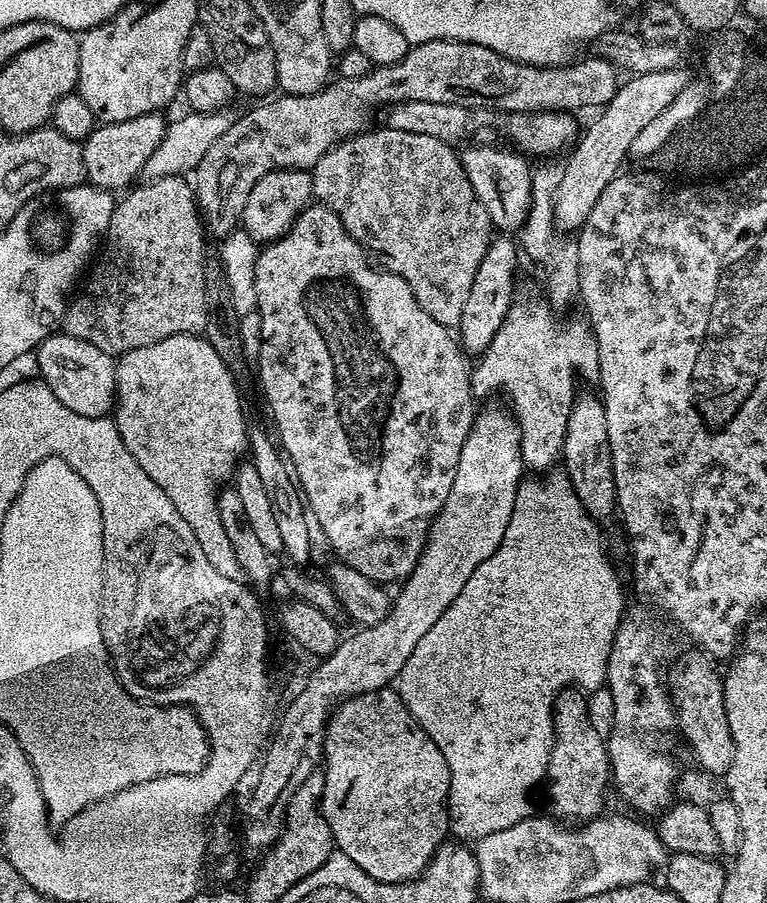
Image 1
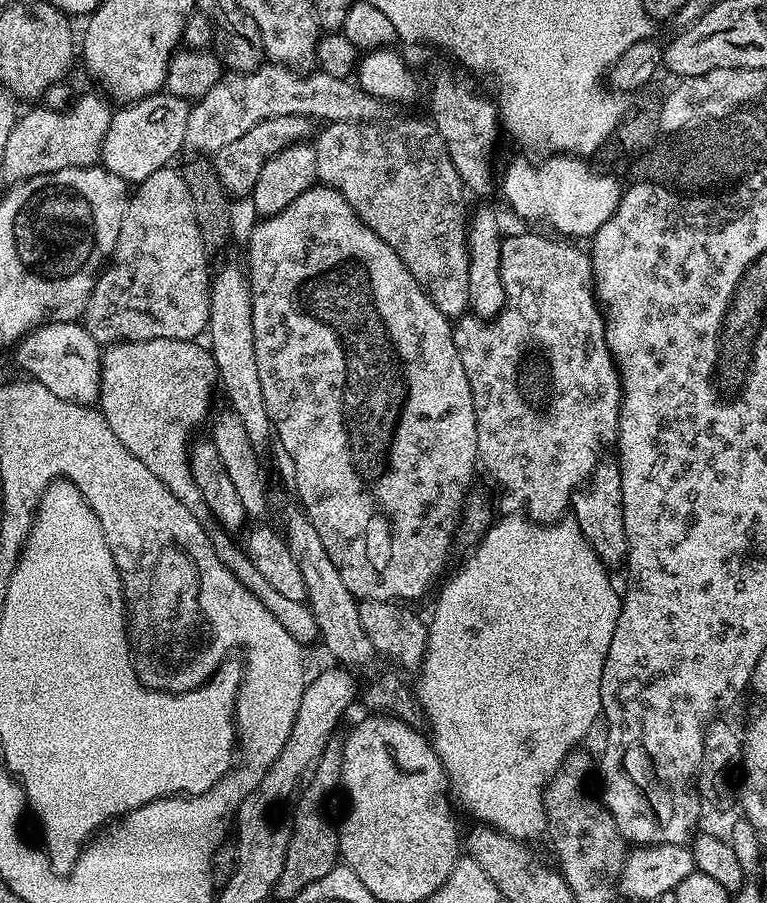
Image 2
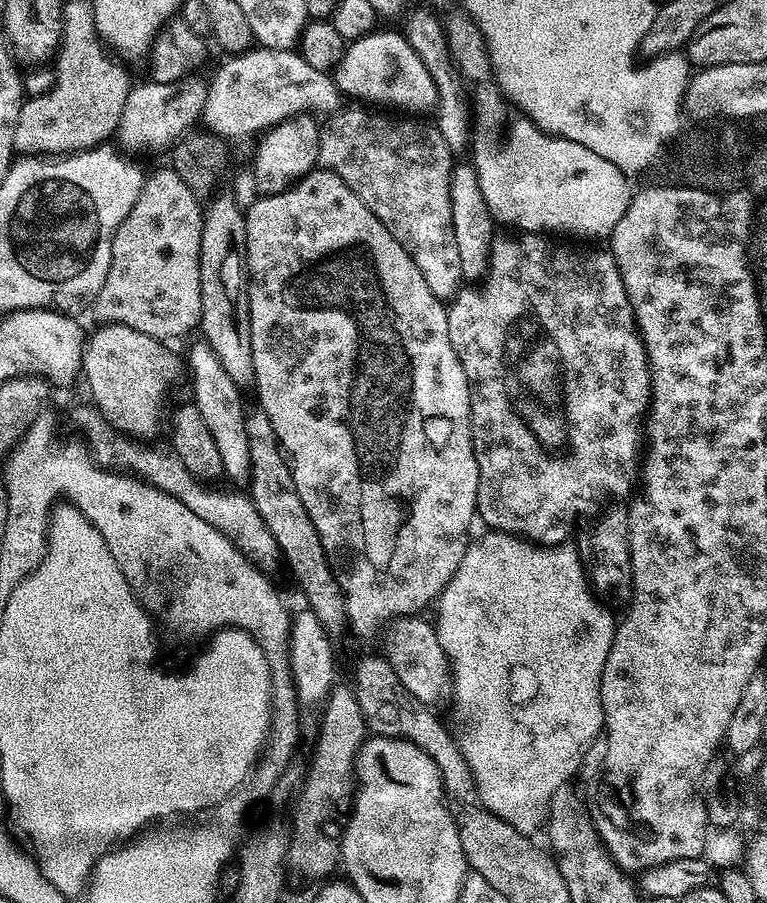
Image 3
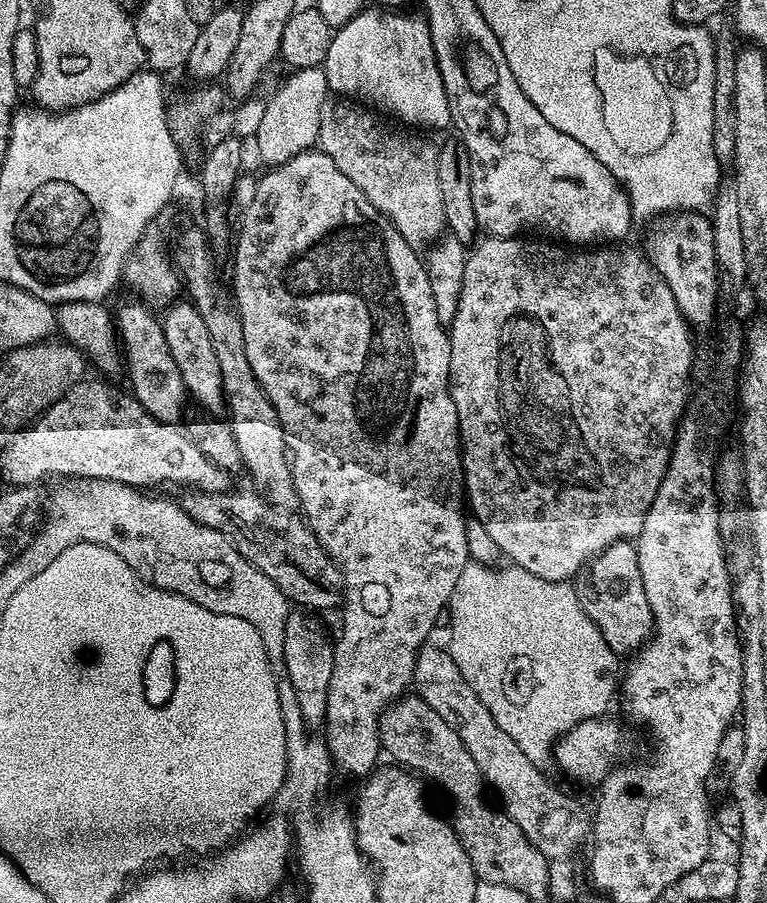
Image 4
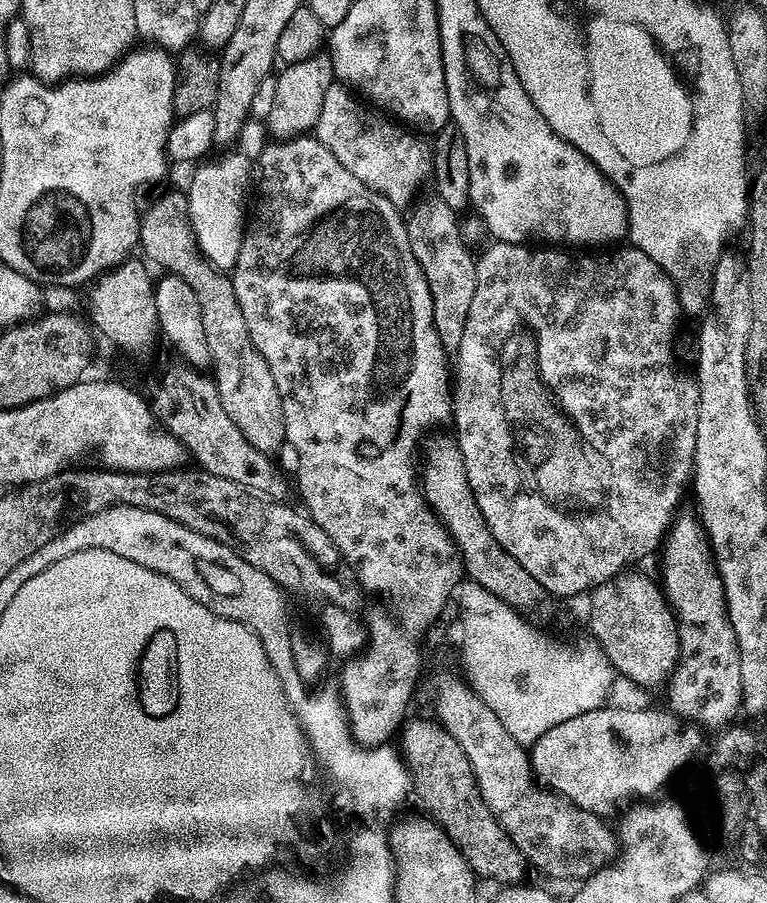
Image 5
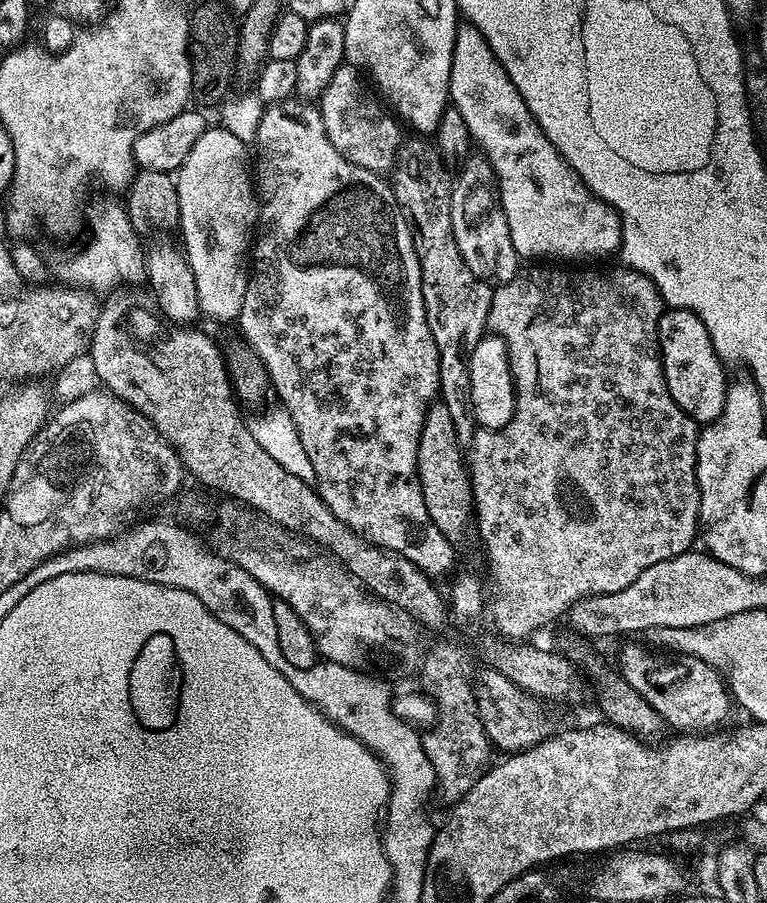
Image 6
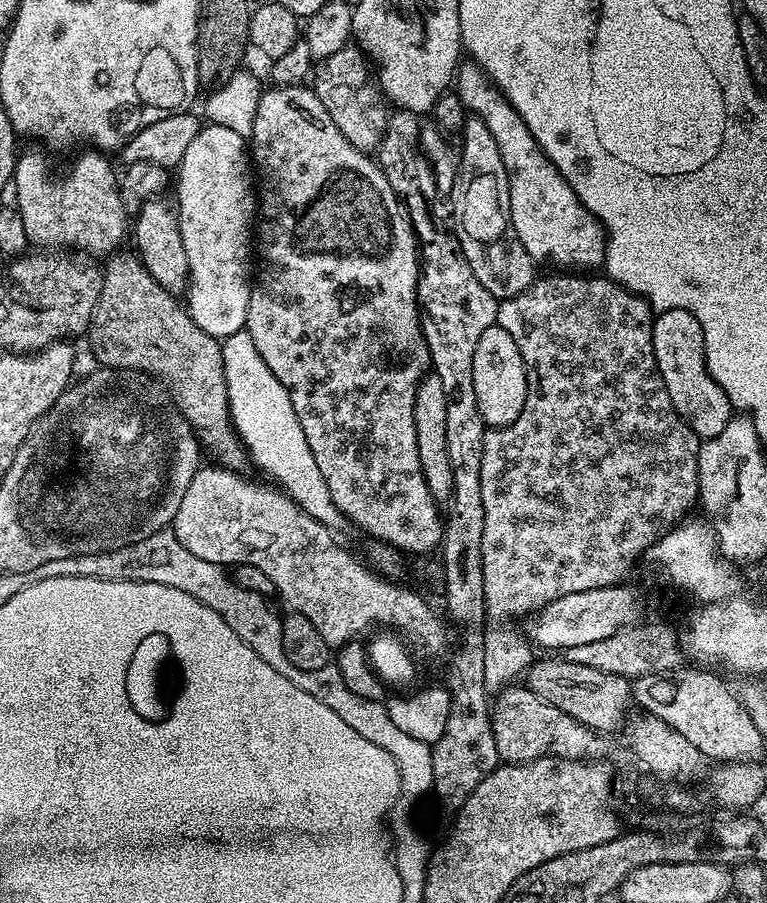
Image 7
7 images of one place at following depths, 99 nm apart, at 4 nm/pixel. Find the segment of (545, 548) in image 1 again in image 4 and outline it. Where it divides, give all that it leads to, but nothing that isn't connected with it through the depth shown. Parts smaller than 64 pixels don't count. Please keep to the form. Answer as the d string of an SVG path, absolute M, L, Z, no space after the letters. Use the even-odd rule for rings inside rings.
M469 562L462 570L462 574L458 578L458 586L454 586L452 596L448 599L446 612L449 617L452 615L452 637L446 643L446 649L454 662L457 663L462 678L473 688L474 694L481 699L486 709L490 710L490 714L493 715L498 726L510 738L514 738L514 742L518 744L519 749L525 752L526 758L530 758L540 766L543 765L543 760L547 756L549 759L553 755L554 745L564 733L587 720L599 720L607 713L604 711L611 706L612 696L614 700L618 692L618 664L616 668L618 653L610 650L610 646L606 646L606 638L602 638L602 630L598 630L598 626L594 626L590 614L586 614L586 610L582 610L582 602L571 583L540 578L515 566L500 567Z

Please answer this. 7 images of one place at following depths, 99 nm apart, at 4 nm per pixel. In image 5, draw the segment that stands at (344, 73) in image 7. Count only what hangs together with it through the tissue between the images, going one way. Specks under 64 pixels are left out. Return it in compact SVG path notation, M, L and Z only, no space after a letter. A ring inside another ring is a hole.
M333 82L326 90L326 98L322 98L322 114L318 114L314 129L316 139L342 162L342 166L346 166L346 170L350 170L350 174L354 174L354 178L358 178L358 182L382 194L392 204L411 205L417 199L416 191L432 171L431 147L423 144L420 141L423 139L407 127L393 122L367 103L359 102L364 103L347 84Z

